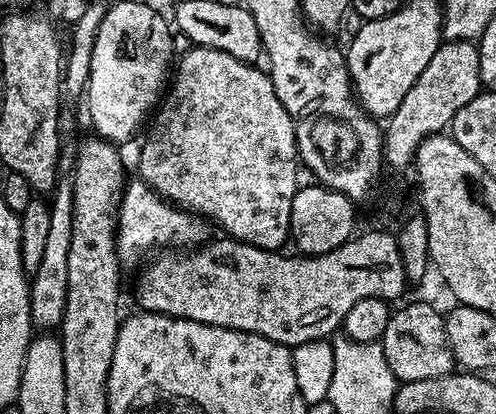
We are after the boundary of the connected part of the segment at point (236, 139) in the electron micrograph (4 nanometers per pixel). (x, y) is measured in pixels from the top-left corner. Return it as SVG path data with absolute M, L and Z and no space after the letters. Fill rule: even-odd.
M193 47L183 54L179 61L180 66L177 69L175 66L174 69L174 80L171 82L162 104L155 110L154 116L151 118L150 126L152 125L152 130L149 131L148 138L145 139L144 146L140 149L139 180L145 181L153 193L160 194L165 201L181 209L187 209L189 213L195 213L209 222L212 220L214 224L221 225L228 232L225 234L229 238L242 241L245 245L253 245L259 249L283 250L285 248L283 245L289 244L290 241L292 232L290 211L292 210L292 200L298 188L298 182L296 182L296 169L298 170L296 124L290 119L286 107L282 107L282 103L272 86L271 76L263 68L234 59L230 55L226 55L226 51L218 51L217 49Z

